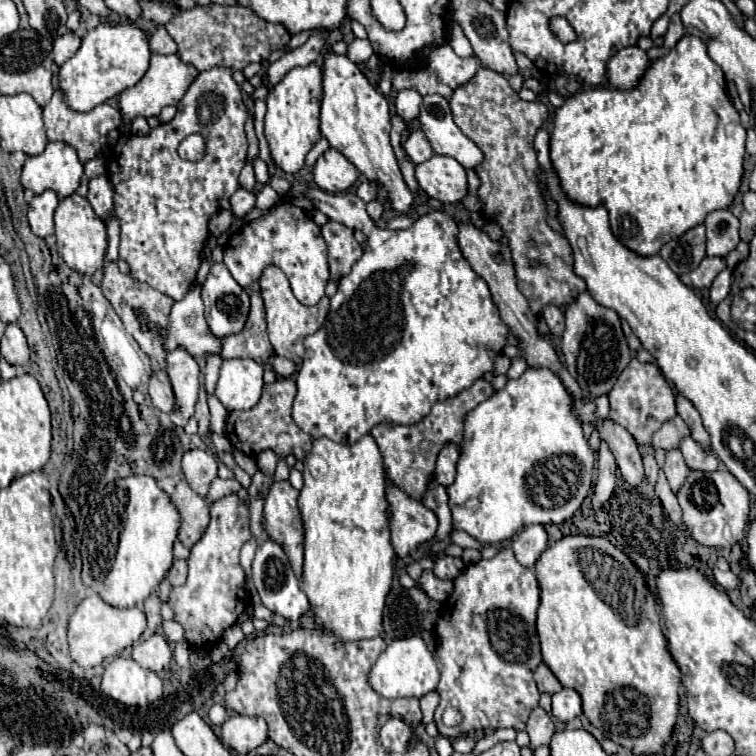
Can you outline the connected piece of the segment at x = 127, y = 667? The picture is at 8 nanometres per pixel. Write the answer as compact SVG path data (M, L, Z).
M114 658L102 676L106 696L126 706L146 706L162 696L162 678L132 658Z

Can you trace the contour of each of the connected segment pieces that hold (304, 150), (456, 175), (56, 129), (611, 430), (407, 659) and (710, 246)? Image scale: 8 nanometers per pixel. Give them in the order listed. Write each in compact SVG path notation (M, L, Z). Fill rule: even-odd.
M314 62L306 68L294 68L290 70L280 84L276 84L268 98L266 98L266 120L264 120L264 134L266 134L266 140L270 144L270 156L272 160L276 162L276 166L288 174L296 174L304 168L304 160L306 160L306 154L314 148L314 144L322 138L322 132L320 132L320 122L318 122L318 116L320 116L320 98L322 98L322 66L320 62Z
M432 156L416 166L416 180L420 188L442 204L456 204L468 194L466 170L448 156Z
M54 92L52 100L44 106L44 124L46 124L46 134L48 134L48 140L60 140L60 142L66 142L70 146L76 148L78 156L82 162L88 162L92 158L96 158L102 150L102 144L106 142L106 134L112 130L112 128L118 128L120 126L120 110L112 108L110 104L100 104L98 108L90 110L90 112L70 112L70 108L66 108L66 102L62 100L62 92Z
M604 420L604 424L598 430L600 430L602 440L610 444L616 464L622 472L622 478L630 486L640 486L644 480L644 462L642 462L642 454L634 438L612 420Z
M420 636L396 638L388 644L388 648L380 654L376 664L370 668L368 682L374 692L384 698L422 698L428 692L434 692L440 680L440 672L436 668L432 652L426 648Z
M718 210L706 216L706 254L726 256L740 242L738 218L730 210Z

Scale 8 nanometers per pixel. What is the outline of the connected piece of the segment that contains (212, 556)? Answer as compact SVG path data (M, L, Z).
M220 498L210 504L210 524L190 550L188 580L184 586L172 588L170 608L174 610L174 620L184 626L190 646L212 648L220 640L220 634L246 610L246 580L238 554L242 544L250 538L250 532L244 528L246 518L240 512L248 512L246 506L240 506L240 498Z

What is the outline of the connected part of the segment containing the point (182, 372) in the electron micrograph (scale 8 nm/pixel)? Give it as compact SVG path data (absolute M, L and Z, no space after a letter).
M174 348L166 356L168 362L168 376L178 400L178 412L184 418L190 418L194 414L194 404L198 400L198 388L200 388L200 368L198 362L184 350Z

